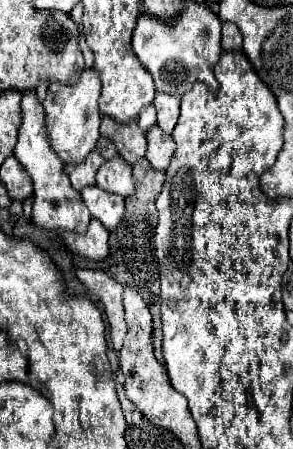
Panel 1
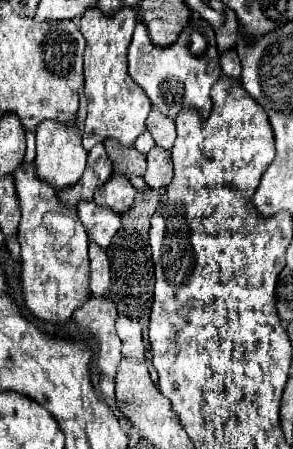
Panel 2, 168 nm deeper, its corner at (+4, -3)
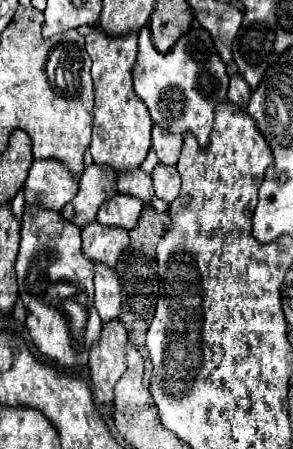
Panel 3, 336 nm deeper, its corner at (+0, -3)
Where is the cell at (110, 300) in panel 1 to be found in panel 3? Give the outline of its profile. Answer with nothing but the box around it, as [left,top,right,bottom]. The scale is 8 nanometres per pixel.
[89,320,127,404]

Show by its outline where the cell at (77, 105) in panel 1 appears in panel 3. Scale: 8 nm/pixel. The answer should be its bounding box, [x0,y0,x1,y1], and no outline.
[25,160,77,212]

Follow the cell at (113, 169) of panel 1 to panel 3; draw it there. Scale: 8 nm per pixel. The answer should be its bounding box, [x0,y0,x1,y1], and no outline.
[97,194,143,230]

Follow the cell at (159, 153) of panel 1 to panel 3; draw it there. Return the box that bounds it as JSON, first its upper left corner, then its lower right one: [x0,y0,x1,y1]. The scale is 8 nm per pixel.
[153,164,181,204]

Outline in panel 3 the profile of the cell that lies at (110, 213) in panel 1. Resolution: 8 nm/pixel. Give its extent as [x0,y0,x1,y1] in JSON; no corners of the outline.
[83,222,129,268]

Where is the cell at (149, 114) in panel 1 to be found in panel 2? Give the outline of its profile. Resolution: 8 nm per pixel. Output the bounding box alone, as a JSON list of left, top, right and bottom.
[135,130,155,154]

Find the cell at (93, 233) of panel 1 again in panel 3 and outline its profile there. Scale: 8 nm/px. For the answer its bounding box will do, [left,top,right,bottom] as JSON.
[95,264,121,324]

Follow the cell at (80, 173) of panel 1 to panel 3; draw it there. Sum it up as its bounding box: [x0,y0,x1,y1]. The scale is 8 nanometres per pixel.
[61,164,117,228]

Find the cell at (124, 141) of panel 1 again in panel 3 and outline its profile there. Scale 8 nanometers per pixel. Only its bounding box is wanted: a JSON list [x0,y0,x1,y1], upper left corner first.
[117,168,153,206]

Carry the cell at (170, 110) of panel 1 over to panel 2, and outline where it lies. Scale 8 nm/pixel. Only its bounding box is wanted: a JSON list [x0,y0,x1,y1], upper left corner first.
[147,108,175,150]

